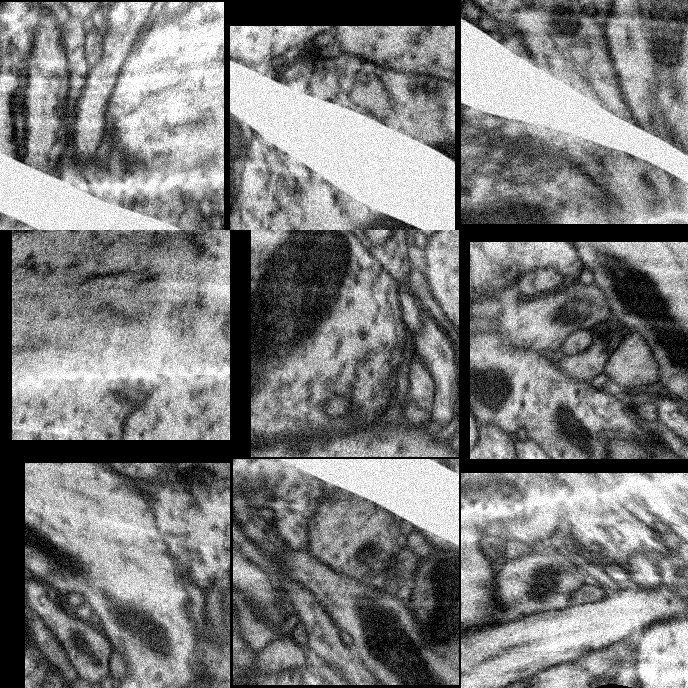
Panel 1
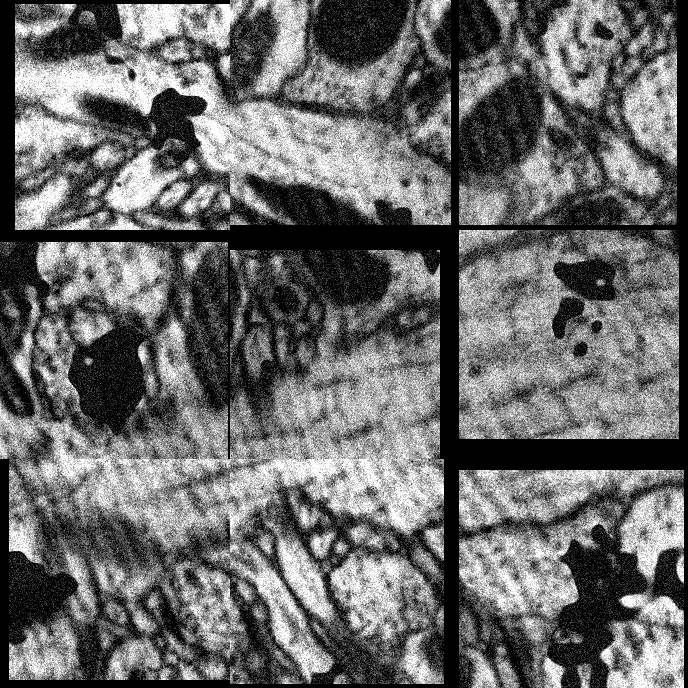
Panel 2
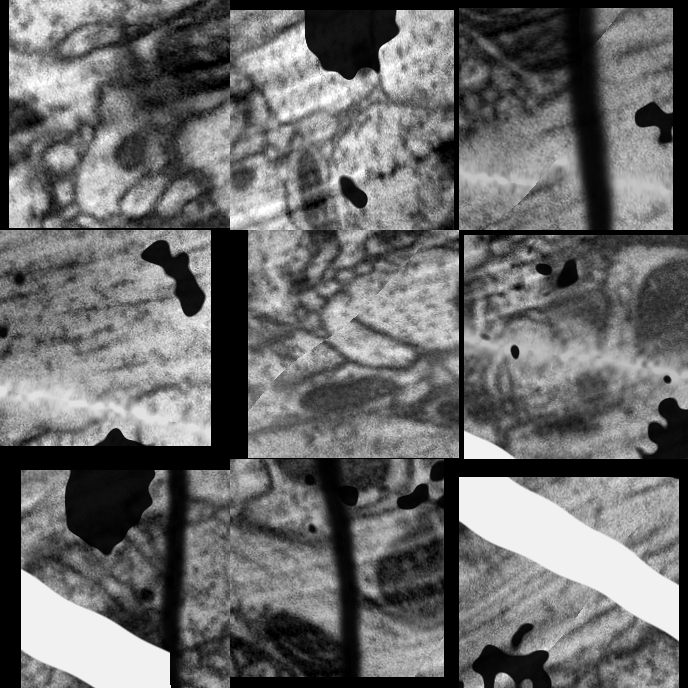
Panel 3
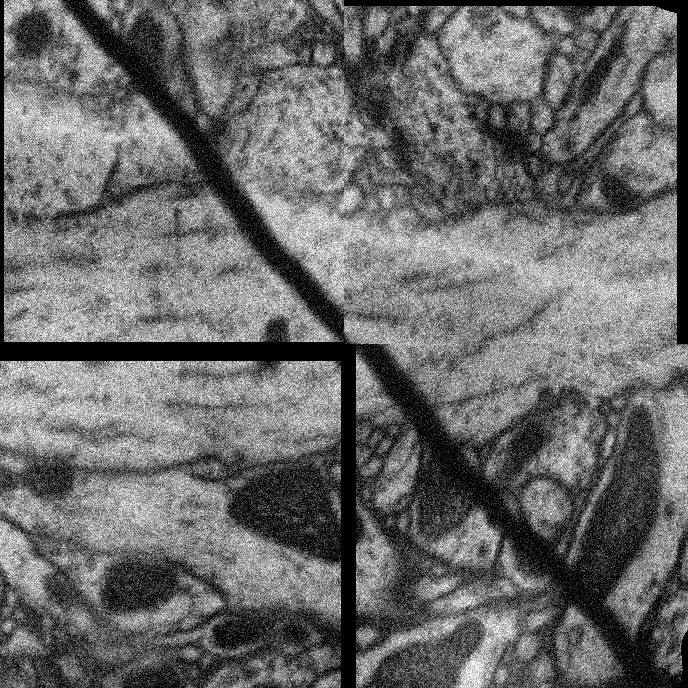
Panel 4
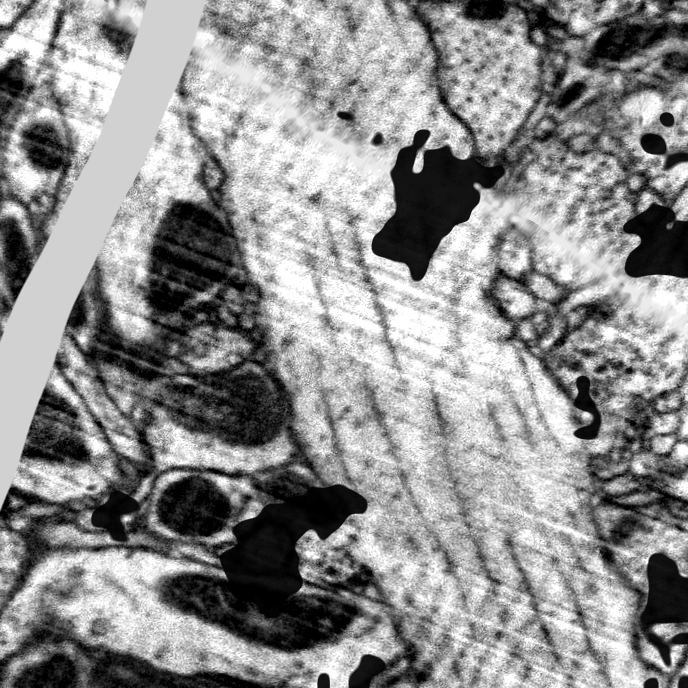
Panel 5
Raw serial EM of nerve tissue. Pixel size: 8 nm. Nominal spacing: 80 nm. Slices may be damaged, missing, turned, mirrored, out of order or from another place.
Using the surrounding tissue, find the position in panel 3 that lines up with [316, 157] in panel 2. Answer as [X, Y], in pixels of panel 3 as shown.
[286, 581]

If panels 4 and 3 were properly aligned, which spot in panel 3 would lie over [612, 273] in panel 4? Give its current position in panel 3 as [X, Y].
[463, 671]

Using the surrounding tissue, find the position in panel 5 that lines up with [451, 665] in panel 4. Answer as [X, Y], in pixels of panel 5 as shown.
[70, 457]

